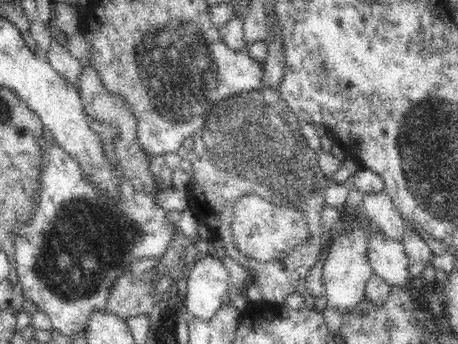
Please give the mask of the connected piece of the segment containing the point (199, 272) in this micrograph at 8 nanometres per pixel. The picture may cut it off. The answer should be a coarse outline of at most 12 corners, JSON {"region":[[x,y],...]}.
{"region":[[216,255],[189,264],[190,318],[210,320],[230,287]]}

